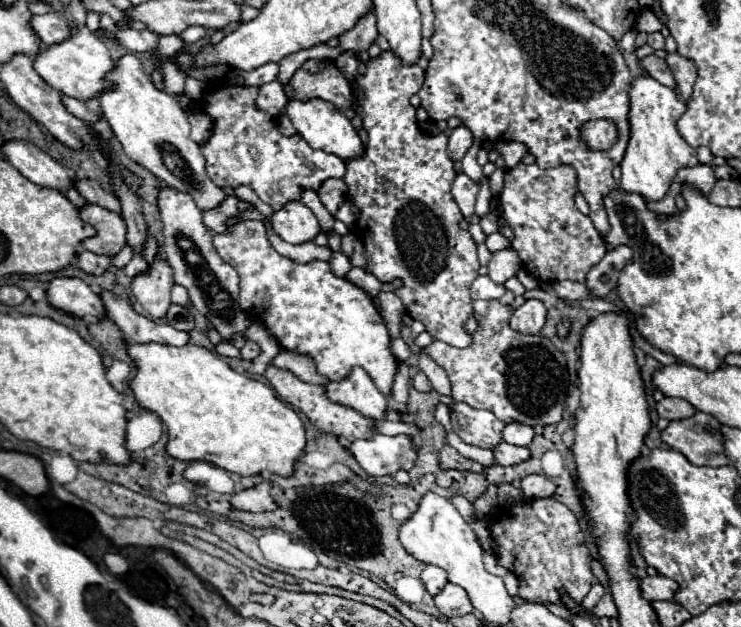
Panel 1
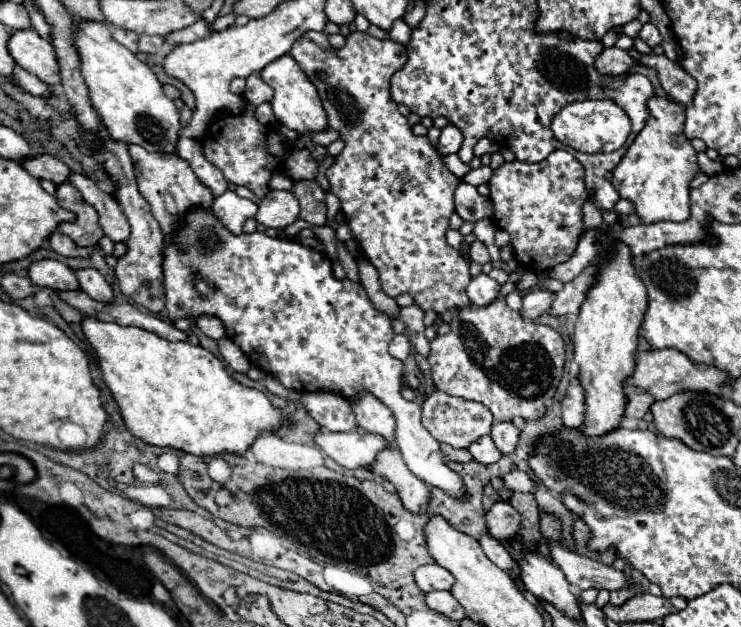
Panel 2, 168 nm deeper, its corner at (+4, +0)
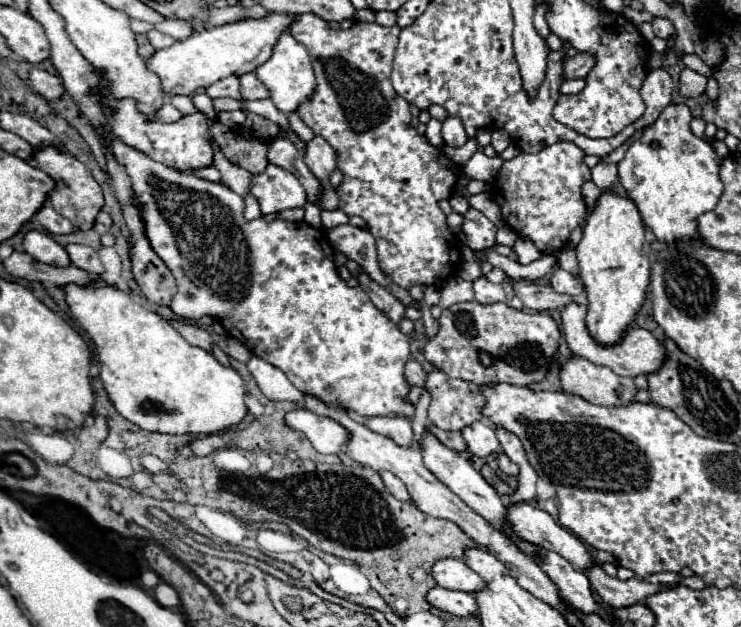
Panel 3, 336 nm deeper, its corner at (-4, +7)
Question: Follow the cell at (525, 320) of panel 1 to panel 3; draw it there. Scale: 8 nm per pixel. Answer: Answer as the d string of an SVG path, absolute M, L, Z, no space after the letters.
M556 269L552 279L550 279L550 287L556 291L556 293L568 293L572 297L578 297L584 293L584 287L580 283L580 279L576 279L574 275L570 275L568 271L564 269Z

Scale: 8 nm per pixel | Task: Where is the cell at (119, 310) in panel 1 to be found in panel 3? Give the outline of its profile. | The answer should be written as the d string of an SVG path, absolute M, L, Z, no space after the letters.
M68 245L66 251L68 251L70 261L72 261L74 267L84 269L90 275L102 275L104 273L104 267L102 267L102 263L98 259L98 253L92 247L86 247L86 245Z

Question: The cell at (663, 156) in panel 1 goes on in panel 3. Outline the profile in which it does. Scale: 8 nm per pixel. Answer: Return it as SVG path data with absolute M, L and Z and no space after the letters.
M668 105L656 123L646 127L636 139L624 159L618 163L620 185L636 203L642 221L654 231L658 241L696 239L696 217L712 211L722 195L722 181L718 177L718 157L708 141L702 141L690 131L688 105Z

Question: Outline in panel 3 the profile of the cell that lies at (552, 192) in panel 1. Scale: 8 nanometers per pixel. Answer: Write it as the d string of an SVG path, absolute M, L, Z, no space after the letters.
M558 141L536 155L518 153L514 159L504 161L500 173L492 181L490 195L498 203L504 223L510 229L530 239L540 253L554 255L564 249L570 233L586 219L582 181L590 179L584 151L570 141Z

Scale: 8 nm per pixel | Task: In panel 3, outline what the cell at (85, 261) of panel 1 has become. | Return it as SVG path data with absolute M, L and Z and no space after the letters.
M44 205L31 220L36 219L40 225L35 225L35 229L40 232L45 231L52 235L66 235L66 233L72 233L74 227L70 225L70 221L66 221L62 215L58 215L52 205Z

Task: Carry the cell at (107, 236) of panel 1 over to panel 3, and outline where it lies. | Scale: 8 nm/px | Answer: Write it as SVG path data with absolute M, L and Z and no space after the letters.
M38 147L38 153L36 153L36 161L38 161L38 167L42 171L46 171L54 181L56 181L56 189L50 193L50 203L52 207L66 219L70 219L74 223L76 229L82 229L82 231L88 231L94 227L94 221L104 205L104 199L102 199L102 189L100 185L94 181L92 173L72 155L64 155L64 153L58 153L54 147Z

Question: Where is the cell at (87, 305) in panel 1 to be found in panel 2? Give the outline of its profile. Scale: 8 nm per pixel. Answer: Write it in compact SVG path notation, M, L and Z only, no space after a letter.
M52 258L32 262L28 268L28 278L34 284L50 288L50 290L78 288L78 280L76 280L74 272L60 260L52 260Z

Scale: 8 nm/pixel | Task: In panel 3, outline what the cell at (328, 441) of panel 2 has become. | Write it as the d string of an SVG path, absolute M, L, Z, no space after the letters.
M308 409L290 411L286 423L292 429L302 431L320 453L342 453L342 445L346 445L346 437L350 437L342 425L330 421L330 417L310 413Z

